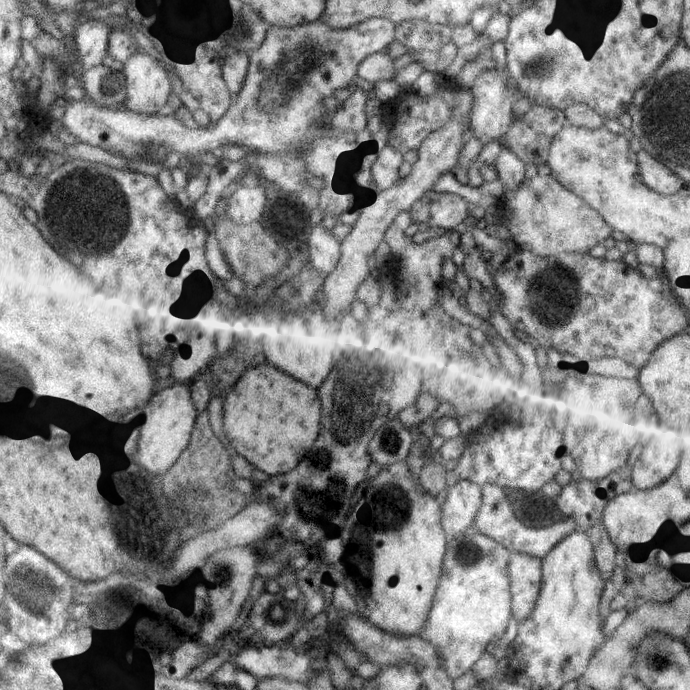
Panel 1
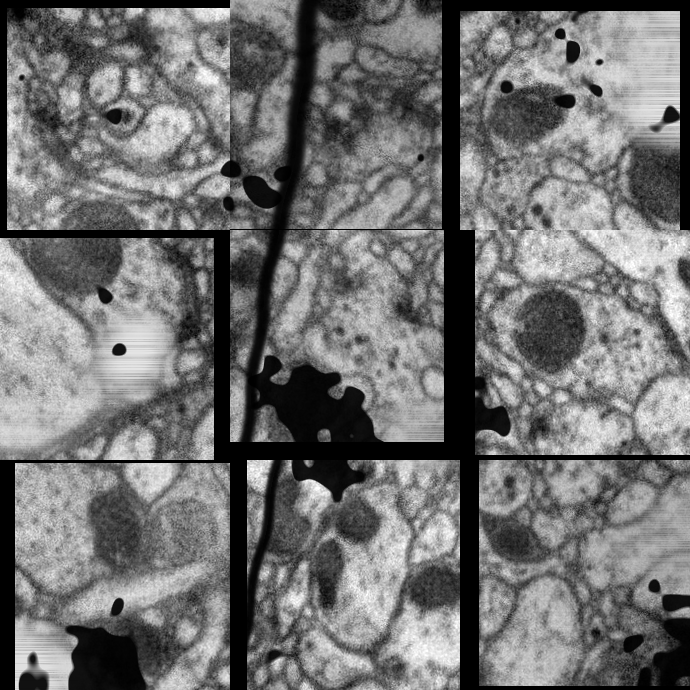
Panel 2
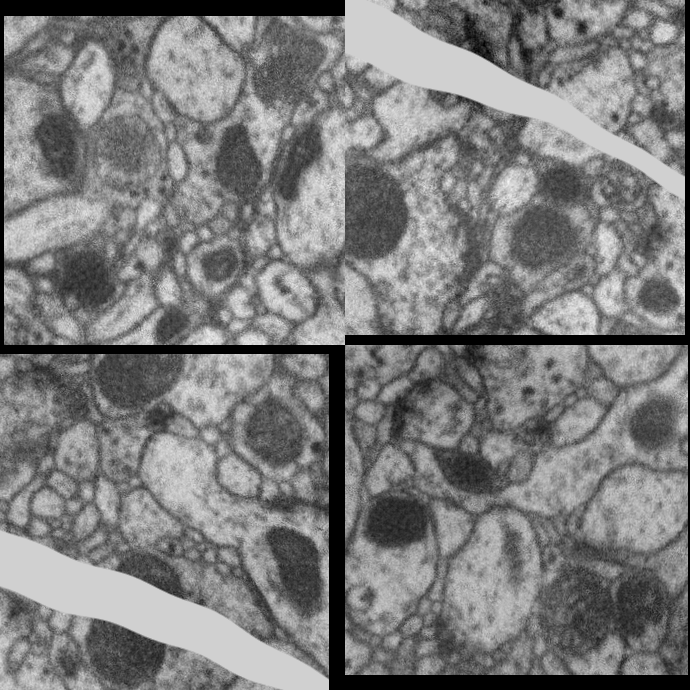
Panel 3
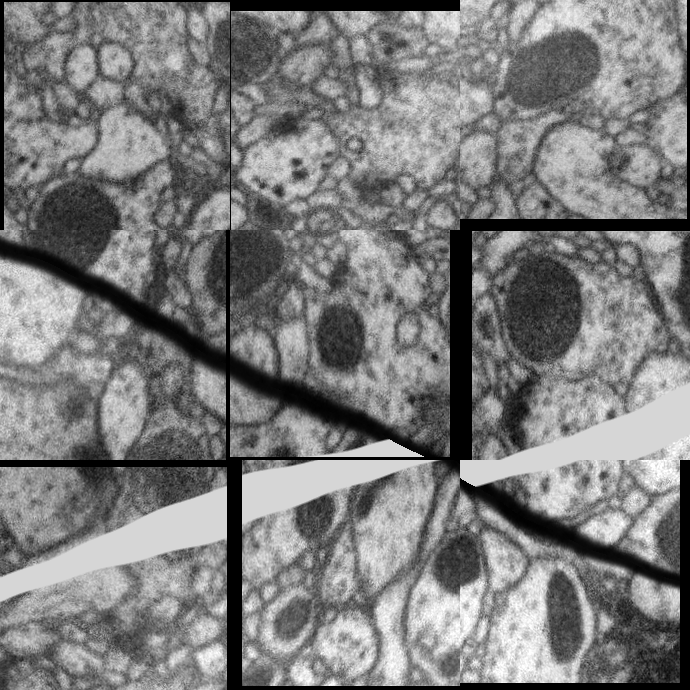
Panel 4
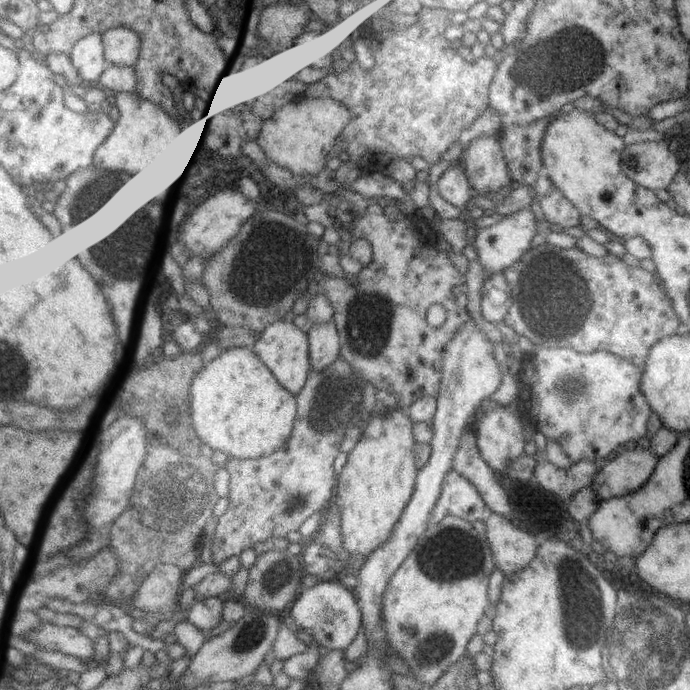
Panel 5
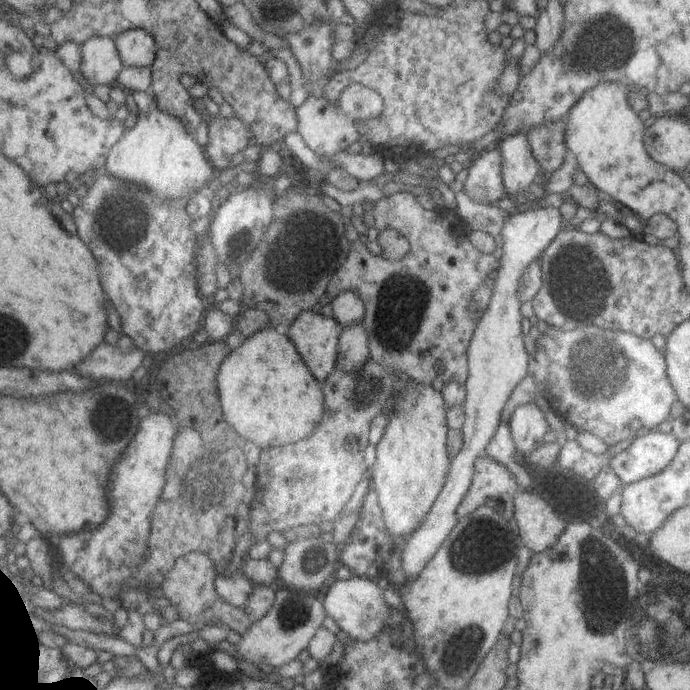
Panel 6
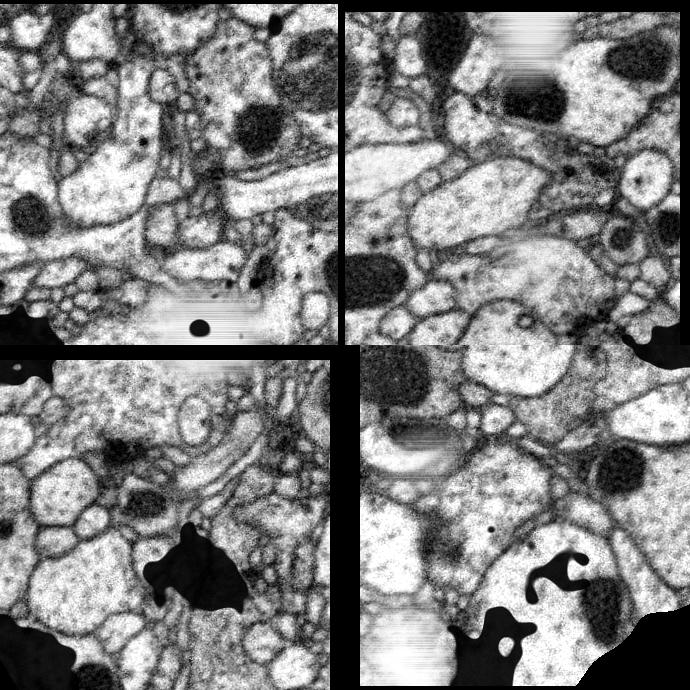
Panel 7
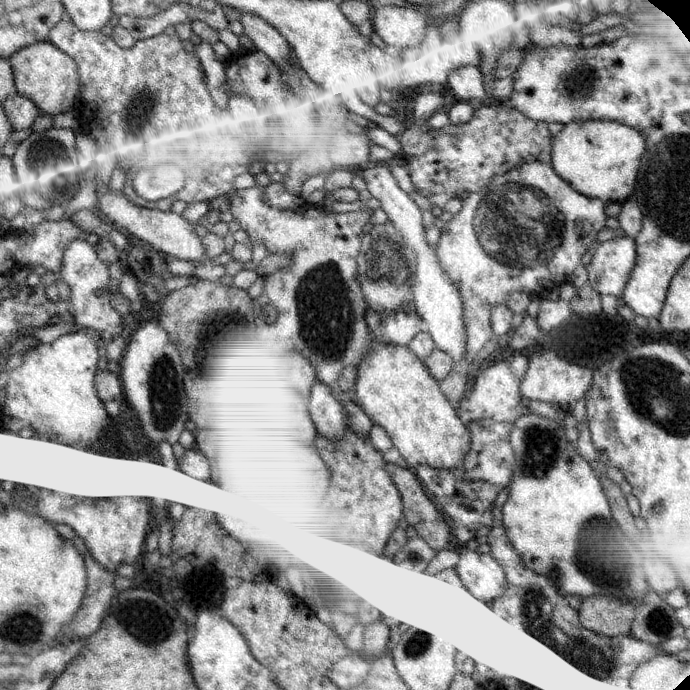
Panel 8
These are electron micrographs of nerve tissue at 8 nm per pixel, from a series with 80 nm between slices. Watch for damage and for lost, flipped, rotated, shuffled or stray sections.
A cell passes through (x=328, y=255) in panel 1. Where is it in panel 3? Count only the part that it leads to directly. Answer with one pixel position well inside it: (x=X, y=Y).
(x=609, y=243)

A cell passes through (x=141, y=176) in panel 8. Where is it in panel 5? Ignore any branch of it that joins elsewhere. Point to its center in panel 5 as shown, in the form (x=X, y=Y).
(x=300, y=136)

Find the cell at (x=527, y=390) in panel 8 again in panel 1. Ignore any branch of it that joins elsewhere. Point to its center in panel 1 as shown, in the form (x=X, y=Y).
(x=525, y=572)

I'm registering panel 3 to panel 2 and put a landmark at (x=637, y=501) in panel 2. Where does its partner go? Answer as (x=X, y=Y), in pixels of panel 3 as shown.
(x=589, y=414)

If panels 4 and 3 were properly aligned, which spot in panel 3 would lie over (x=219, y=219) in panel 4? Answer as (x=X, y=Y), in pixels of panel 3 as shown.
(x=509, y=199)

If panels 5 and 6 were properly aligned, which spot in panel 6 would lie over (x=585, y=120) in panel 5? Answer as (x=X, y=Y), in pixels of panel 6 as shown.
(x=612, y=103)

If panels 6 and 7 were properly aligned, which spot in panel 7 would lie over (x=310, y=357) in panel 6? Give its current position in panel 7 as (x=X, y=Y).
(x=448, y=336)

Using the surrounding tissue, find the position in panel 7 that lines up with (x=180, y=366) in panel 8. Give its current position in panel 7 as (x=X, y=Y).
(x=406, y=417)

